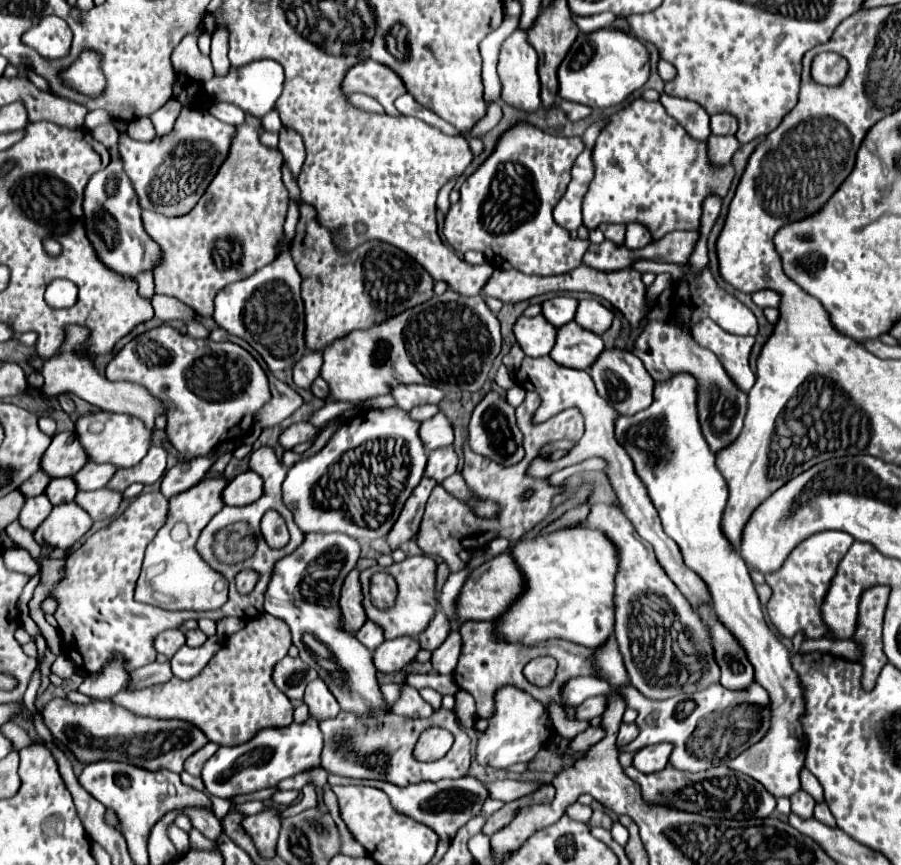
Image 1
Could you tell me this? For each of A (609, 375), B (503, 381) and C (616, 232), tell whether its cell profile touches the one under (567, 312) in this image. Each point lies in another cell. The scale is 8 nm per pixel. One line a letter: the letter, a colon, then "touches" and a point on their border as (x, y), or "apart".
A: apart
B: apart
C: apart

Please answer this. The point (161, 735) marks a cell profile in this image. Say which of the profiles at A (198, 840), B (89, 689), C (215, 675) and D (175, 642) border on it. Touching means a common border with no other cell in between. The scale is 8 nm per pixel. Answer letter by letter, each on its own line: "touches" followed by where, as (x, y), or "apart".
A: apart
B: touches (102, 700)
C: touches (161, 718)
D: apart

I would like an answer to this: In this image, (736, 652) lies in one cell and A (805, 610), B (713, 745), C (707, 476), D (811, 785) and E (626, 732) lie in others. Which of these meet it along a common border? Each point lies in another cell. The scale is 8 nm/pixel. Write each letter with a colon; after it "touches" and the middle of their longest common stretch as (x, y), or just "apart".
A: apart
B: touches (735, 689)
C: touches (735, 639)
D: apart
E: apart

